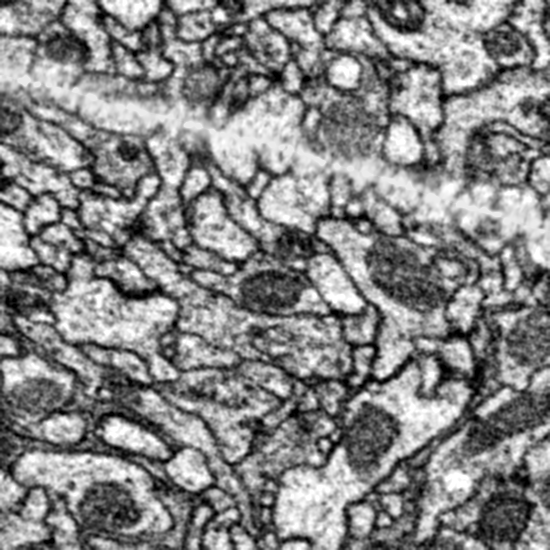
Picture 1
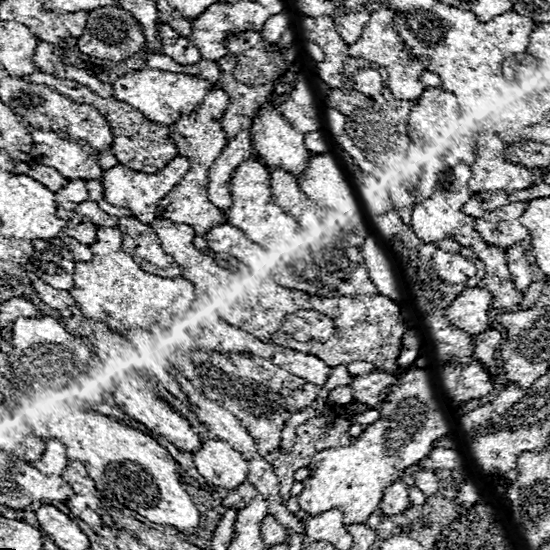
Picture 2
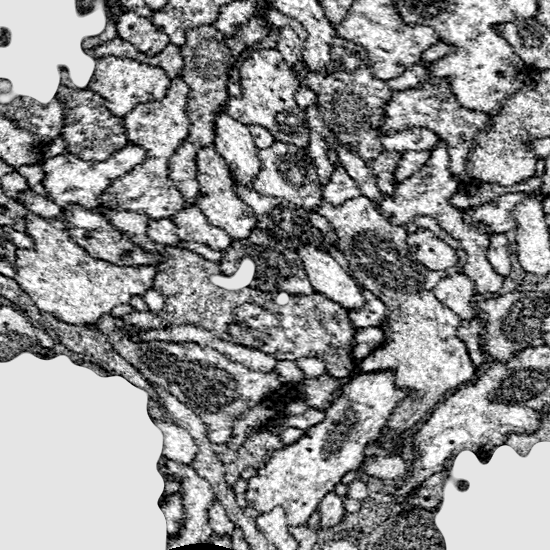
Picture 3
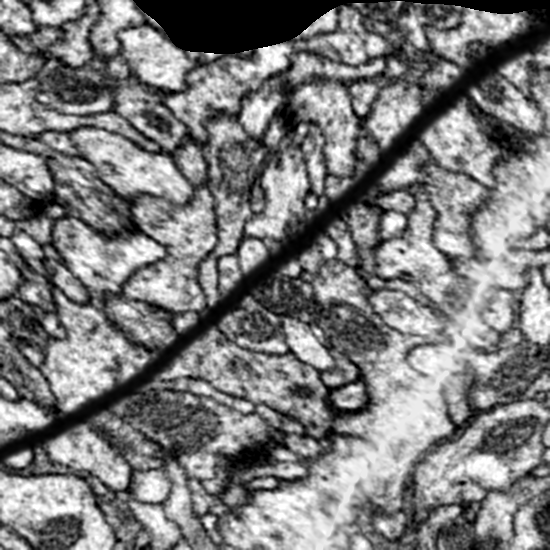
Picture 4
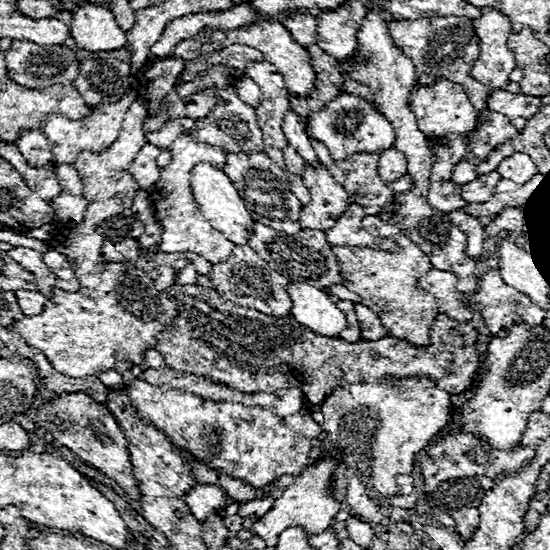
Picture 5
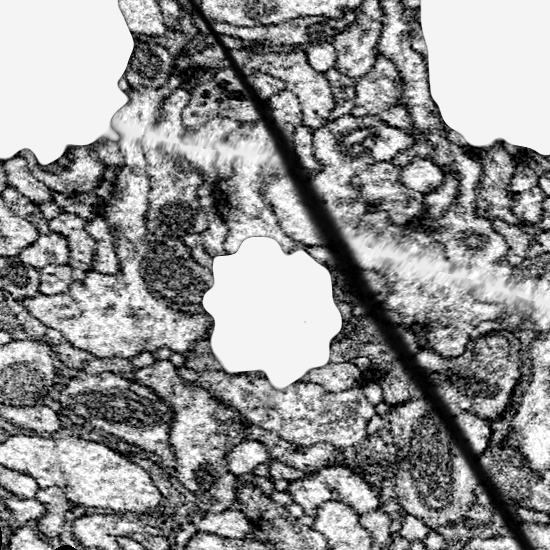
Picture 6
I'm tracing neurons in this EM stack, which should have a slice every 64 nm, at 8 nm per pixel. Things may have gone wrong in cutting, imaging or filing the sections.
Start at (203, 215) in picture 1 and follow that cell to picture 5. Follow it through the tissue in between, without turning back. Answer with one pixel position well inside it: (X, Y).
(185, 231)

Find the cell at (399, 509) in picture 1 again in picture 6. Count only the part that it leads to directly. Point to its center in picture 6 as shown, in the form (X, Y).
(413, 530)

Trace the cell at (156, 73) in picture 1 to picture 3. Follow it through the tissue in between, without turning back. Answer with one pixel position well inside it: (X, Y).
(201, 8)

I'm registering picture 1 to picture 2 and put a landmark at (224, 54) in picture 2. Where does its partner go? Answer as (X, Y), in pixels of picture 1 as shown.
(170, 71)

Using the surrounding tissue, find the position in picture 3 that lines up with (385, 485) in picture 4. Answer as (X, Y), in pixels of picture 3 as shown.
(393, 435)

